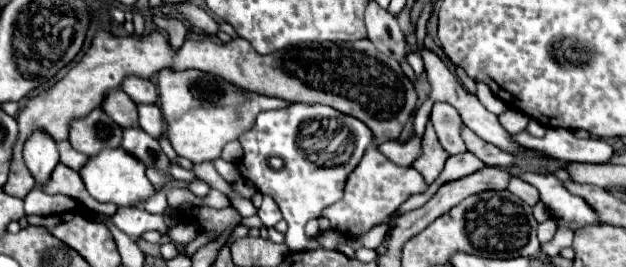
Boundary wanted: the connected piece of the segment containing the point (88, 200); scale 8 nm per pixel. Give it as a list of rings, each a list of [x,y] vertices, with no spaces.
[[[59,164],[53,174],[51,174],[51,180],[49,180],[49,186],[41,186],[41,190],[49,192],[49,194],[65,194],[73,200],[79,200],[83,206],[87,206],[89,210],[95,210],[99,214],[107,214],[107,216],[113,216],[117,212],[117,206],[113,204],[101,204],[97,202],[85,188],[81,176],[75,172],[75,170],[69,170],[67,166]]]

